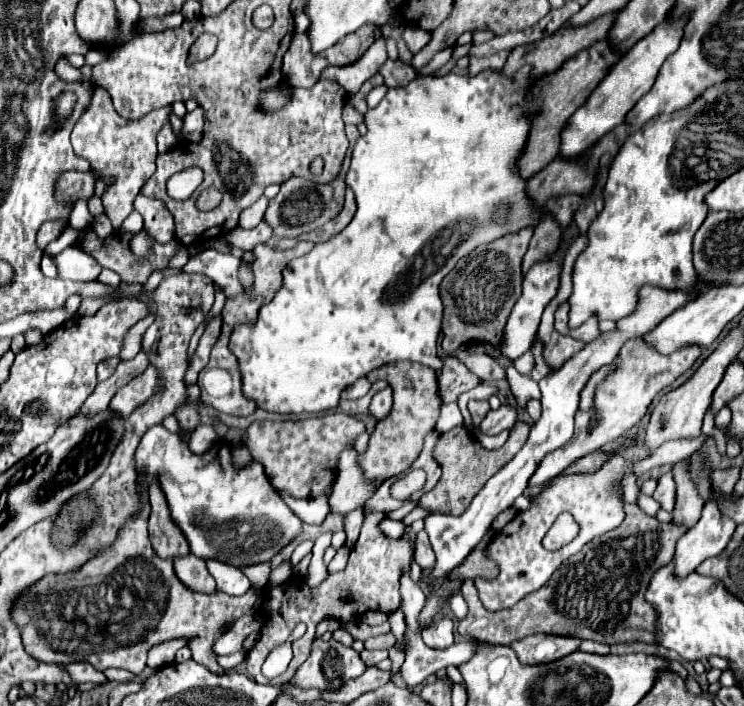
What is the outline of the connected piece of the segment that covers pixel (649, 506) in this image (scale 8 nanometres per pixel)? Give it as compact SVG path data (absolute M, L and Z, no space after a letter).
M642 491L638 493L638 499L636 499L636 503L638 503L638 507L640 507L642 511L646 511L648 515L656 515L656 511L660 509L660 507L658 507L658 503L656 503L652 497L644 495Z

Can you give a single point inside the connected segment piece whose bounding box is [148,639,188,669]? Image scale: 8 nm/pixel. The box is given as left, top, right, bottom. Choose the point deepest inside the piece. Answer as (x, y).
(163, 653)

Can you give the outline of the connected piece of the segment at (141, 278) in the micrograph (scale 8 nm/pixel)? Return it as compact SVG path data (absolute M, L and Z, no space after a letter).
M114 231L108 235L98 251L92 251L90 255L98 261L100 267L112 269L120 275L122 283L146 283L146 279L168 265L168 259L178 249L178 239L170 241L166 245L152 243L148 257L138 257L130 249L130 241L134 239L128 231Z

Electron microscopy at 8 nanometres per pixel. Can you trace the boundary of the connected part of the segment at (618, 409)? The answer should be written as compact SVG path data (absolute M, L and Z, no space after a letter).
M630 339L622 345L618 357L614 359L616 369L604 377L604 381L594 391L594 405L590 411L578 411L574 421L574 437L556 451L550 451L542 463L538 465L536 473L530 477L530 485L540 485L556 475L560 475L566 467L570 467L576 459L598 451L606 443L616 441L620 435L624 435L630 427L634 427L644 413L648 411L648 405L652 399L666 387L672 385L684 371L688 371L696 359L702 355L702 347L688 345L682 349L676 349L670 355L658 353L654 347L650 347L644 339Z

